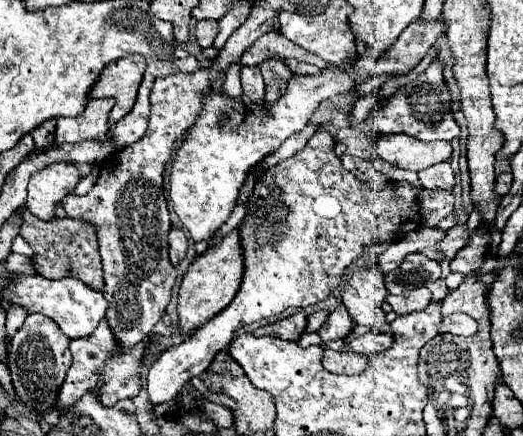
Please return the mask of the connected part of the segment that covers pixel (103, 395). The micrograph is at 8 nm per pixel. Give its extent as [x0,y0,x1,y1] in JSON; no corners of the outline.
[57,319,153,413]

